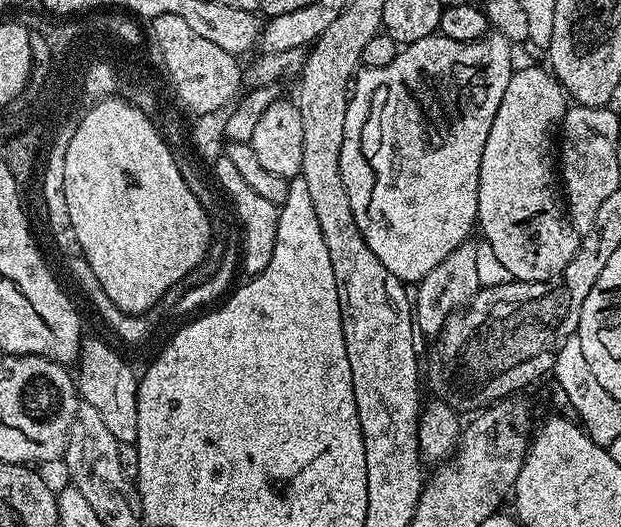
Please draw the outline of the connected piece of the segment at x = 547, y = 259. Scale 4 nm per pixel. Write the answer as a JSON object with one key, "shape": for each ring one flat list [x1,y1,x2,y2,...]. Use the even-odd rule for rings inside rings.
{"shape":[[538,64,515,69,508,80,508,89,500,108,496,108,496,120,492,120,492,132,488,132,488,144,484,144,484,156,480,160,478,181,478,221,481,237,492,246,497,259,508,268,511,279,528,282,546,282,557,278,564,267,574,259,580,235,568,217,564,194,560,189,560,162,556,157,556,124,561,123,568,109,568,95,549,69]]}

